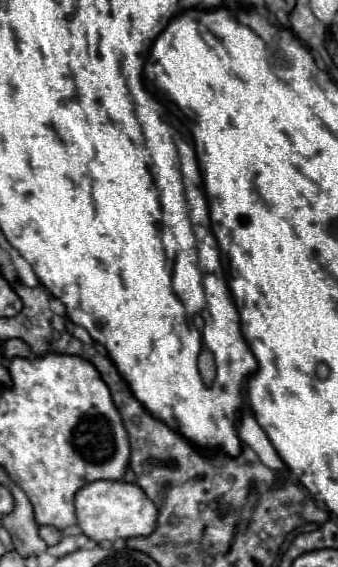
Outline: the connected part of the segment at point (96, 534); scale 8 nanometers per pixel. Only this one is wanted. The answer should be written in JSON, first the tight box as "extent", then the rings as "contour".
{"extent":[76,481,158,543],"contour":[[[94,481],[76,493],[76,517],[82,533],[96,543],[102,543],[152,535],[156,529],[158,509],[138,485],[124,481]]]}

